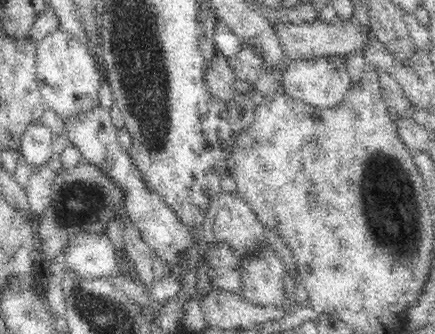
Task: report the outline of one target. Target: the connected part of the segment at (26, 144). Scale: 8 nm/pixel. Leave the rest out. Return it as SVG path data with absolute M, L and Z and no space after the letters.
M39 121L31 125L21 138L17 150L24 156L31 173L48 164L48 160L52 158L50 144L52 144L54 135Z

